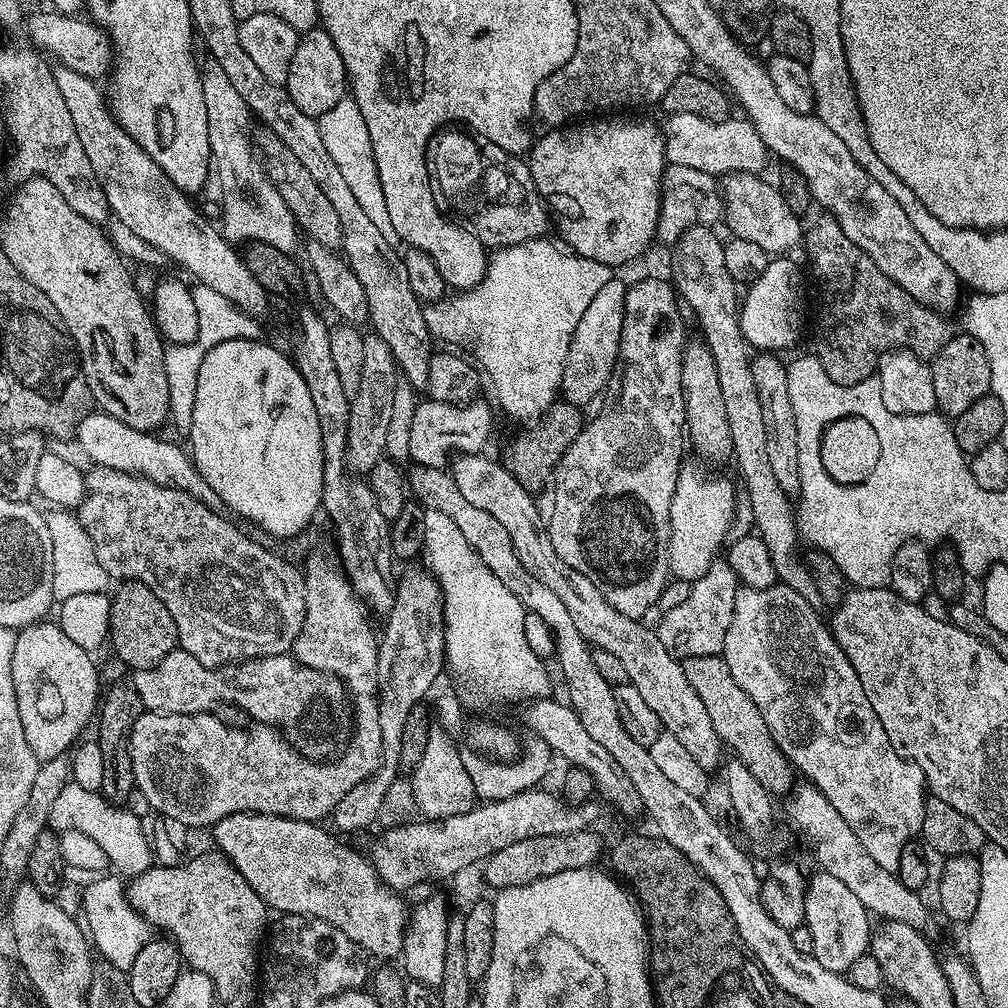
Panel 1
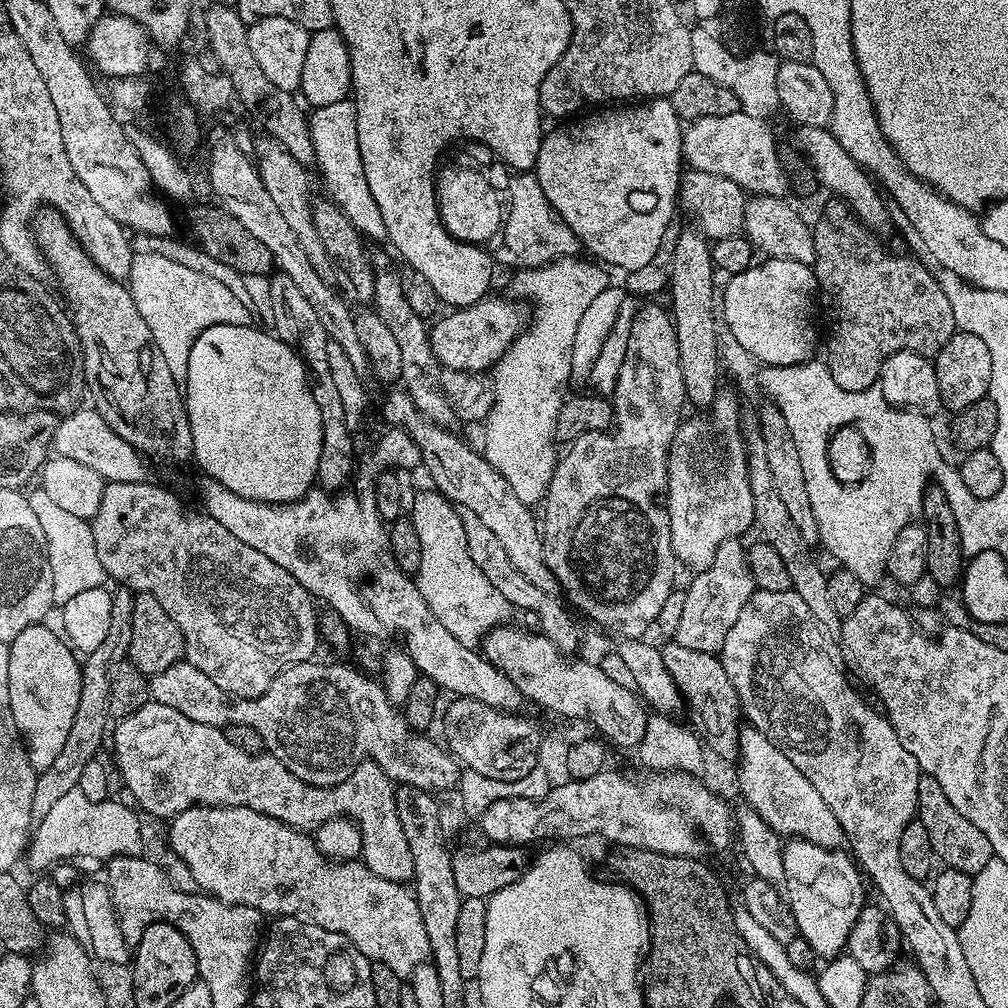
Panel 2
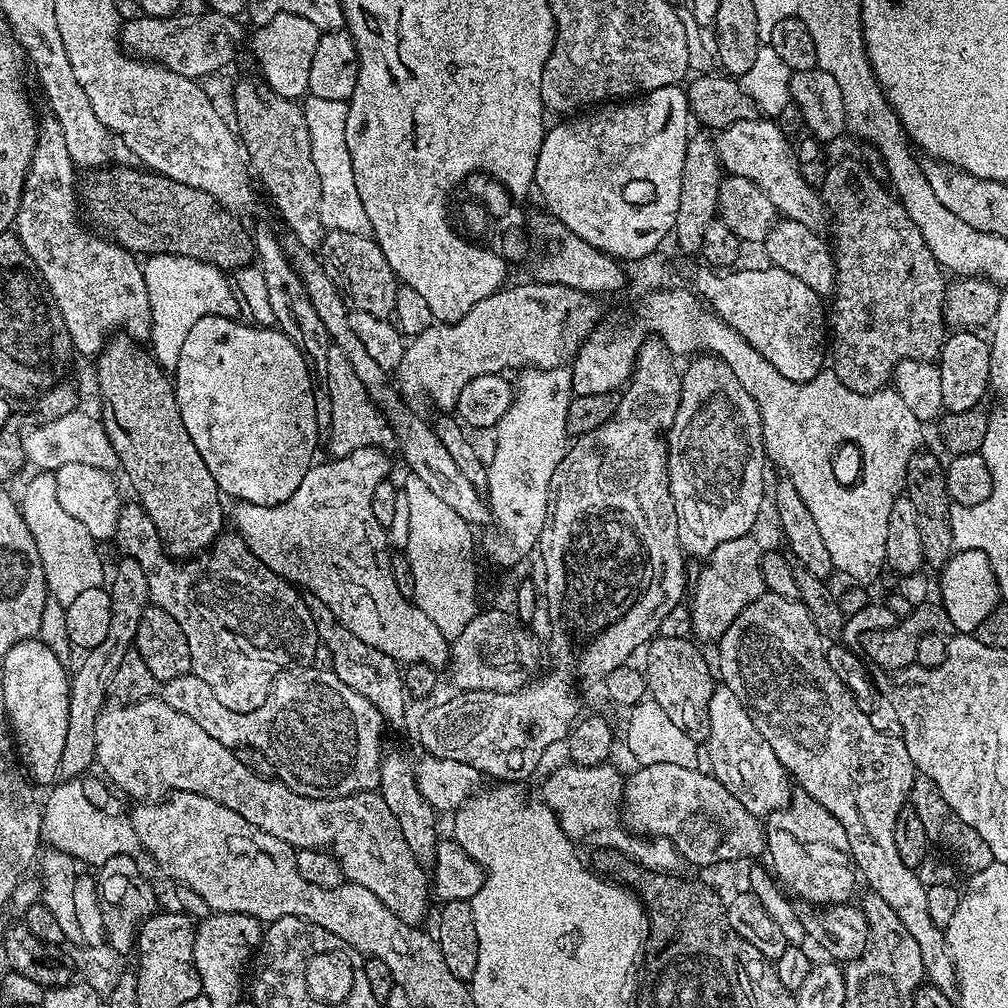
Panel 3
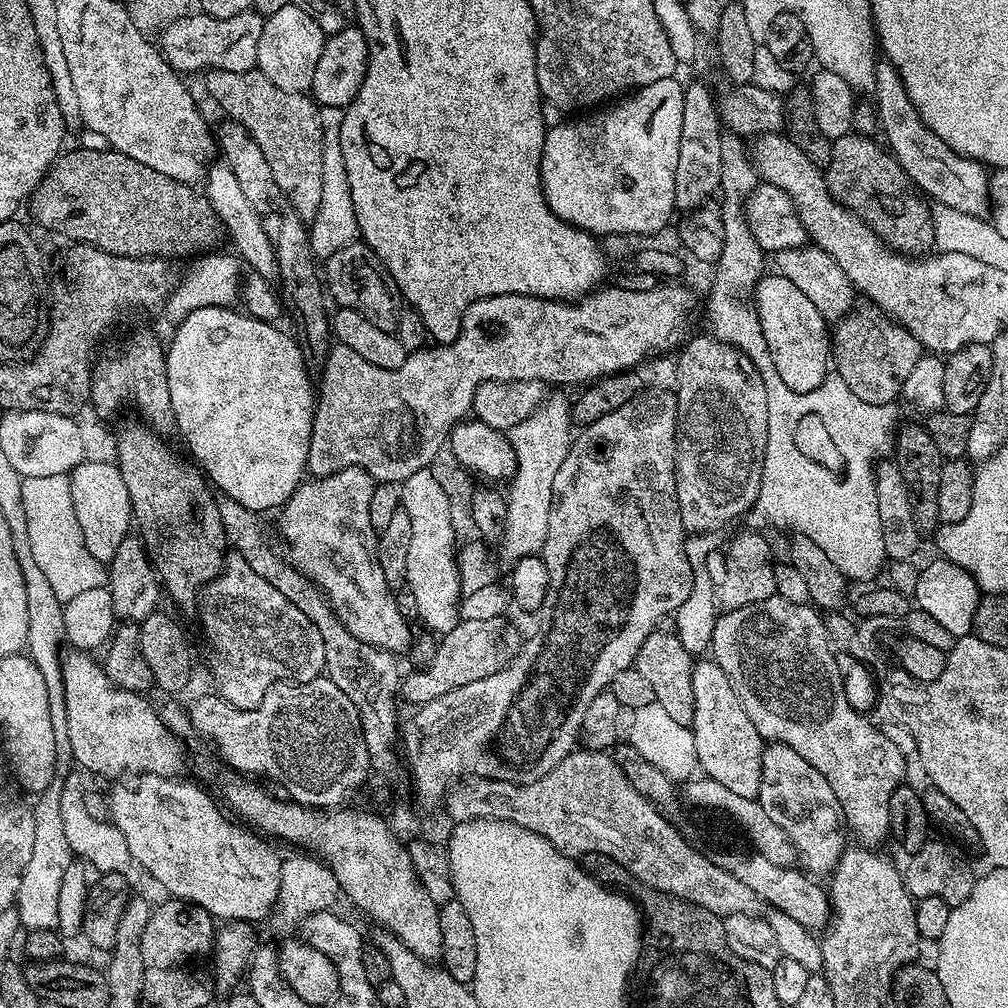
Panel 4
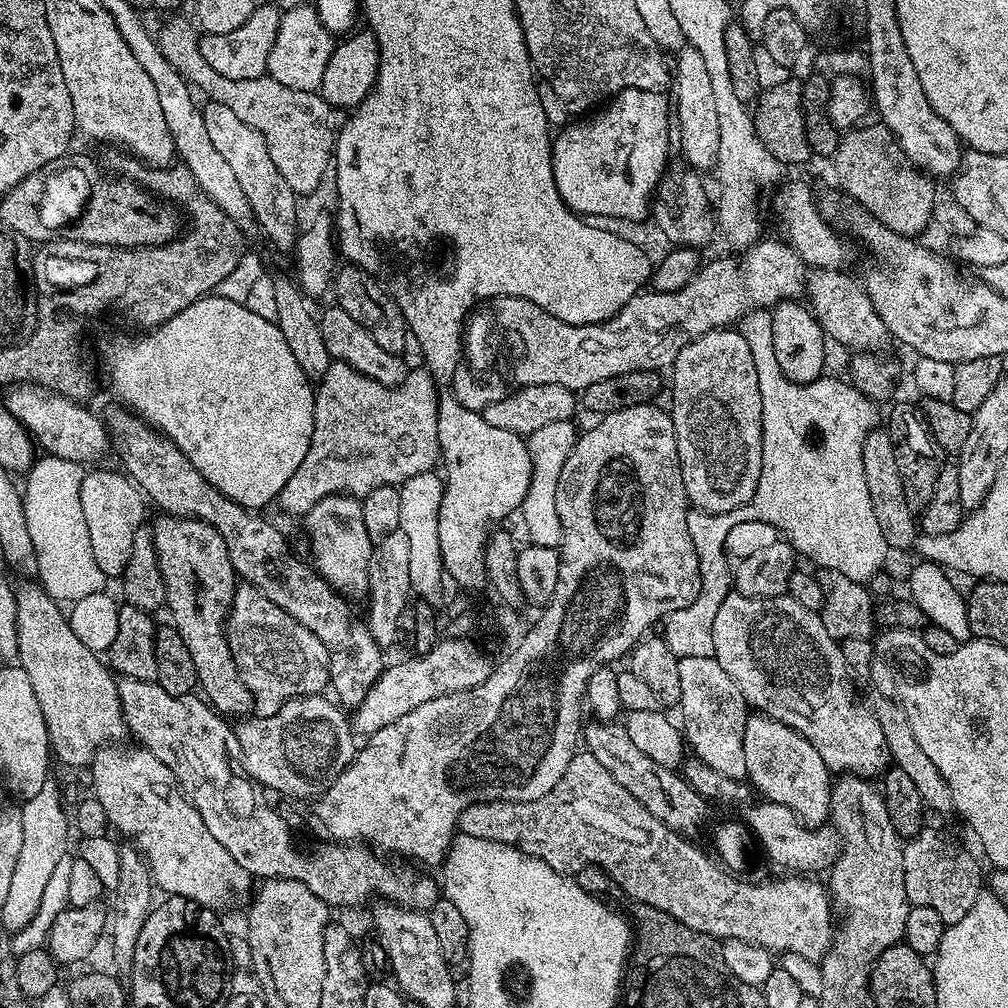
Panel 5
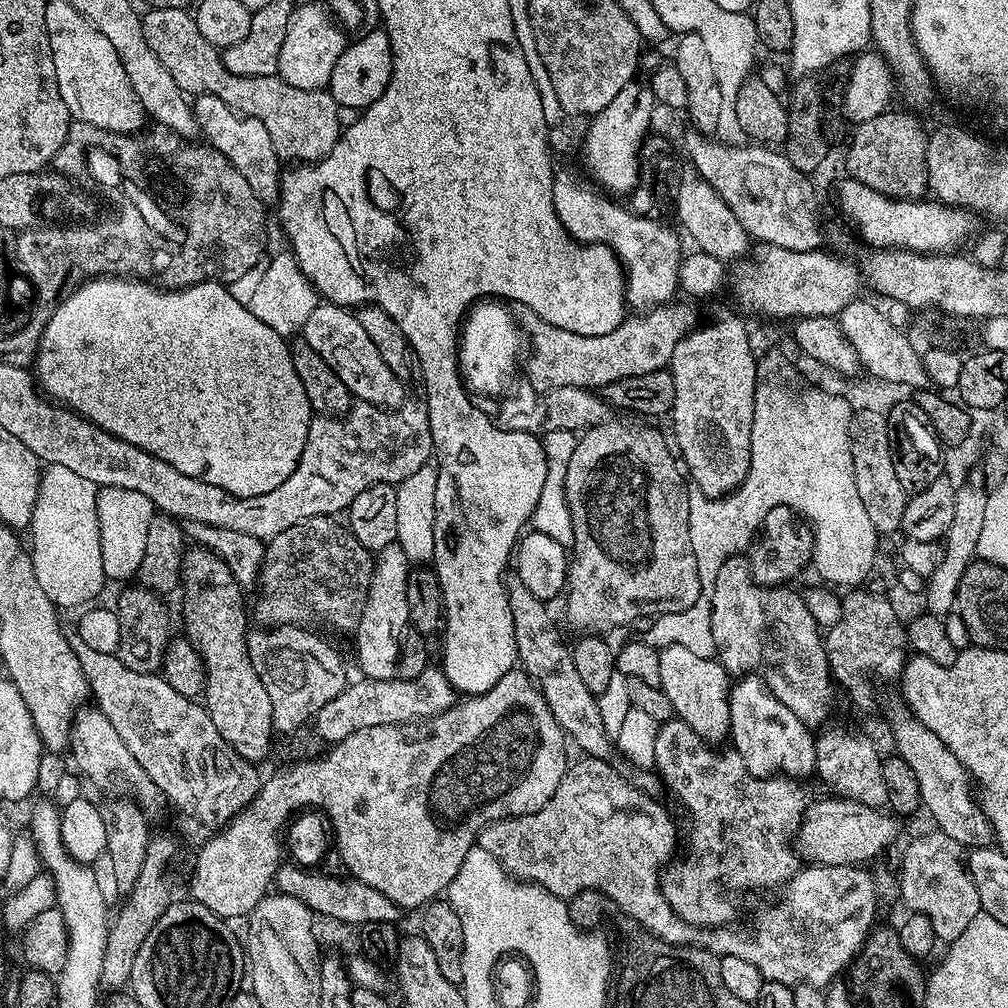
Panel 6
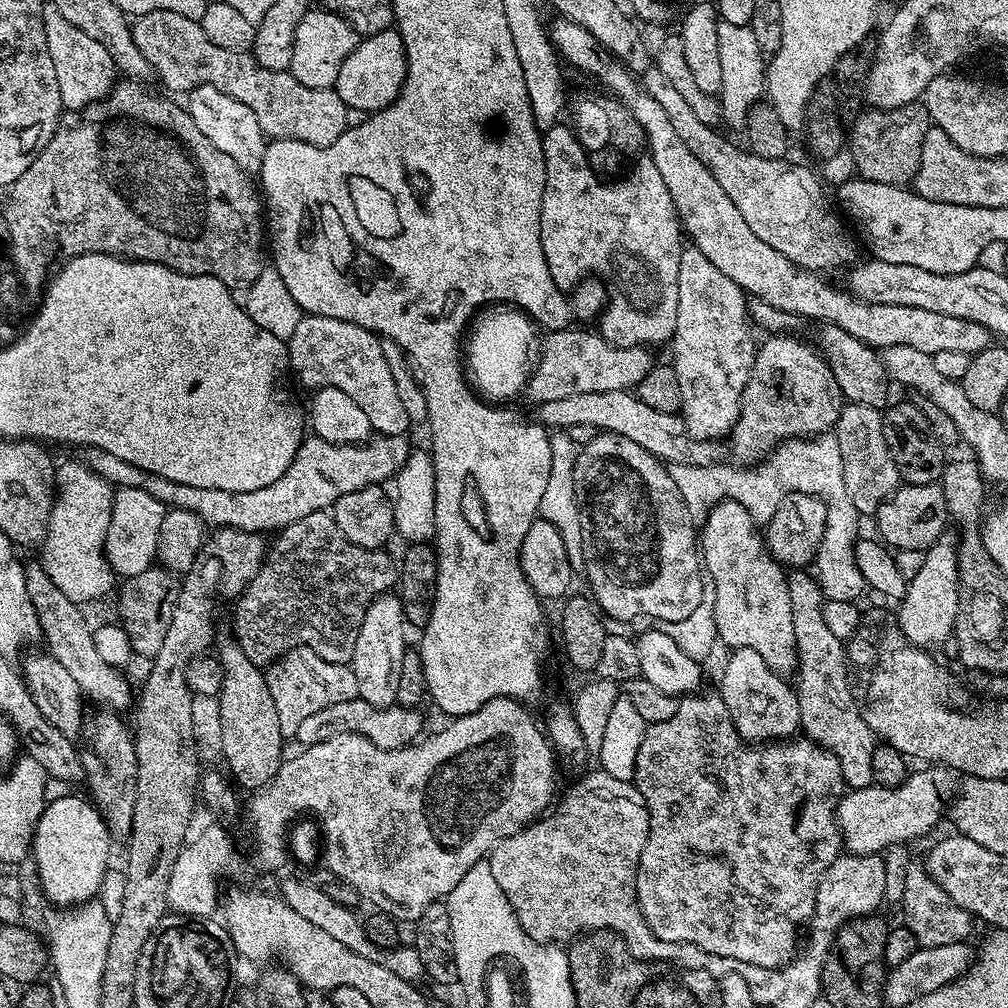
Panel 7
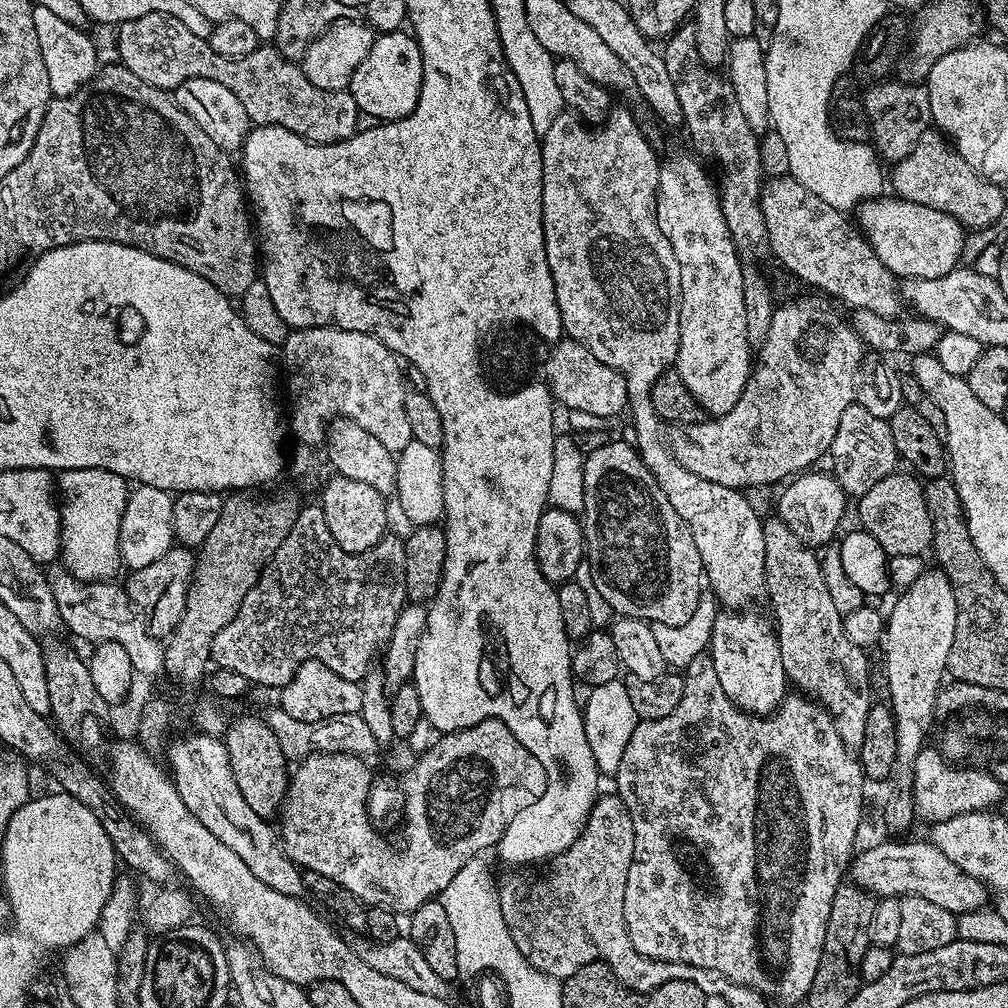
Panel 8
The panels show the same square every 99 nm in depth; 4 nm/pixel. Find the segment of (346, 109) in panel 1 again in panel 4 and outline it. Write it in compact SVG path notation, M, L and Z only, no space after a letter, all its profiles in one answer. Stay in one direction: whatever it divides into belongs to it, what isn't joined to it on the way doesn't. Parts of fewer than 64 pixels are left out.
M320 108L320 125L324 135L324 141L322 142L322 202L318 205L318 214L314 214L314 218L310 221L310 231L308 233L308 240L312 243L312 254L317 258L327 258L330 254L342 250L342 246L357 243L360 234L358 218L354 214L354 202L350 198L350 178L346 178L346 166L344 165L344 155L340 145L340 135L336 133L336 128L342 130L340 114L343 111L342 108L339 112L325 112L323 108Z

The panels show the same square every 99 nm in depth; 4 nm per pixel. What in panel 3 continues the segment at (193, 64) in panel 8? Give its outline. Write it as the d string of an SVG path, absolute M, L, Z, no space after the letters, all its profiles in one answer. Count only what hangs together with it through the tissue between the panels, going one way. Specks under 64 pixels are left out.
M259 79L256 80L240 80L232 92L232 108L236 111L234 131L244 146L251 171L258 177L259 183L260 180L264 183L277 214L284 219L284 224L288 227L287 231L294 238L298 238L302 246L319 249L326 231L318 214L318 205L322 202L322 181L318 178L318 170L314 167L314 158L310 154L310 130L306 130L303 107L295 100L282 98L273 88Z

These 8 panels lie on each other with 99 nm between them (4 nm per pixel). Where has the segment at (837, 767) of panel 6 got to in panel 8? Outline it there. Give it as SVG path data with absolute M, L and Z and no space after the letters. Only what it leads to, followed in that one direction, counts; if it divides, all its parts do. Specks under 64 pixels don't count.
M779 518L765 519L764 537L766 538L766 574L764 586L766 598L772 602L774 631L776 641L782 654L782 666L789 681L796 684L803 695L823 704L832 716L838 730L838 738L848 748L859 750L866 738L866 714L870 714L874 697L872 697L872 680L868 677L868 656L865 649L854 646L844 633L844 617L834 606L830 590L826 590L826 578L820 569L821 557L804 544Z

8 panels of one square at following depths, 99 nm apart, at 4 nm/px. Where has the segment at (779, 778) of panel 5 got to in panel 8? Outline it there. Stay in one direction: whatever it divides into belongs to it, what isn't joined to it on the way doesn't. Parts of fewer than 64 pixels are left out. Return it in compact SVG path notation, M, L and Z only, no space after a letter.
M724 610L717 615L712 627L710 655L718 682L722 682L722 690L726 690L726 698L743 712L770 716L789 695L790 681L782 666L782 654L773 625L752 611Z

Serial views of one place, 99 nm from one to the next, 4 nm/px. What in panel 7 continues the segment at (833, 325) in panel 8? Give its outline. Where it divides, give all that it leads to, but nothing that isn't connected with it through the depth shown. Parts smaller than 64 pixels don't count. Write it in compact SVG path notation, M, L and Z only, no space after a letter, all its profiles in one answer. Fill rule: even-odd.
M796 334L769 335L763 341L770 358L782 358L786 378L778 394L742 396L740 417L730 433L732 448L740 455L741 465L751 466L763 460L786 440L831 433L844 409L846 399L831 366L812 344L810 346L798 337ZM604 390L594 394L572 394L570 398L557 398L555 402L546 402L535 409L535 419L549 430L573 430L572 428L596 428L597 433L612 432L615 436L630 438L630 442L638 442L650 454L654 454L658 459L664 461L665 465L670 464L699 464L708 466L717 459L716 452L711 443L707 440L695 440L686 430L684 417L671 412L662 414L662 410L653 410L651 406L646 406L636 397L635 391L629 390Z

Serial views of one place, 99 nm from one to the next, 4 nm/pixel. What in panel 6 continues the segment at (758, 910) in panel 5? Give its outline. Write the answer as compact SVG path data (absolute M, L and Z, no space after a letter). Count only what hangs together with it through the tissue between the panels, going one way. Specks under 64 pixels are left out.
M587 755L580 758L577 764L576 761L569 763L562 782L558 782L558 790L554 790L554 798L550 798L546 806L534 810L534 814L512 816L509 820L495 820L494 823L487 824L480 832L478 846L489 852L509 876L521 882L536 884L561 898L570 898L587 888L598 890L606 894L606 898L613 900L619 911L637 920L644 931L660 940L678 946L691 944L697 948L705 948L718 958L746 958L746 962L758 966L765 980L789 986L813 984L815 988L824 990L839 977L836 975L840 971L843 973L856 959L856 954L864 947L864 939L870 931L868 920L876 916L876 884L867 872L867 867L855 864L813 864L801 867L783 885L779 893L780 901L757 918L756 933L752 940L748 936L739 936L732 926L696 928L674 914L660 889L662 873L673 859L672 851L676 848L676 826L671 814L659 804L659 799L637 788L631 779L627 780L622 773L615 772L610 764L607 759L599 760Z

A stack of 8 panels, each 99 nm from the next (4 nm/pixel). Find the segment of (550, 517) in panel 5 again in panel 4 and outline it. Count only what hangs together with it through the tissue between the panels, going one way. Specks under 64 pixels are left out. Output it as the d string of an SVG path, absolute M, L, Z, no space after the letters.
M549 395L539 410L530 414L518 426L507 433L516 459L516 473L507 481L505 532L500 556L507 562L515 562L527 556L537 555L546 542L546 530L550 526L550 510L554 494L554 477L566 462L566 454L574 439L574 425L570 400L564 396Z

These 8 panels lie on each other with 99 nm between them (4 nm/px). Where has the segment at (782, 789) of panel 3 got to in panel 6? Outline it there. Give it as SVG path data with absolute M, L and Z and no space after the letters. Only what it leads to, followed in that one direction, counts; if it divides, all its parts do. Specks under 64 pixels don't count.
M682 646L659 649L658 674L660 689L670 698L673 713L690 726L707 744L720 746L729 739L730 726L730 674L720 665L719 659L702 658Z

